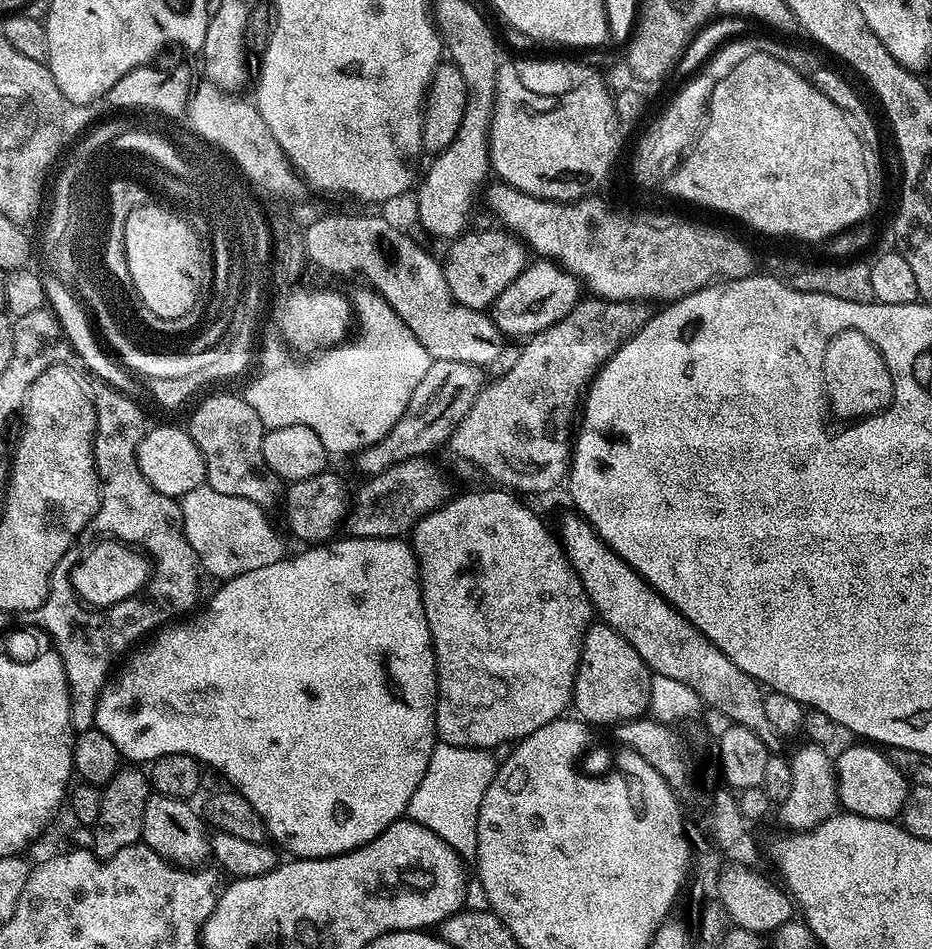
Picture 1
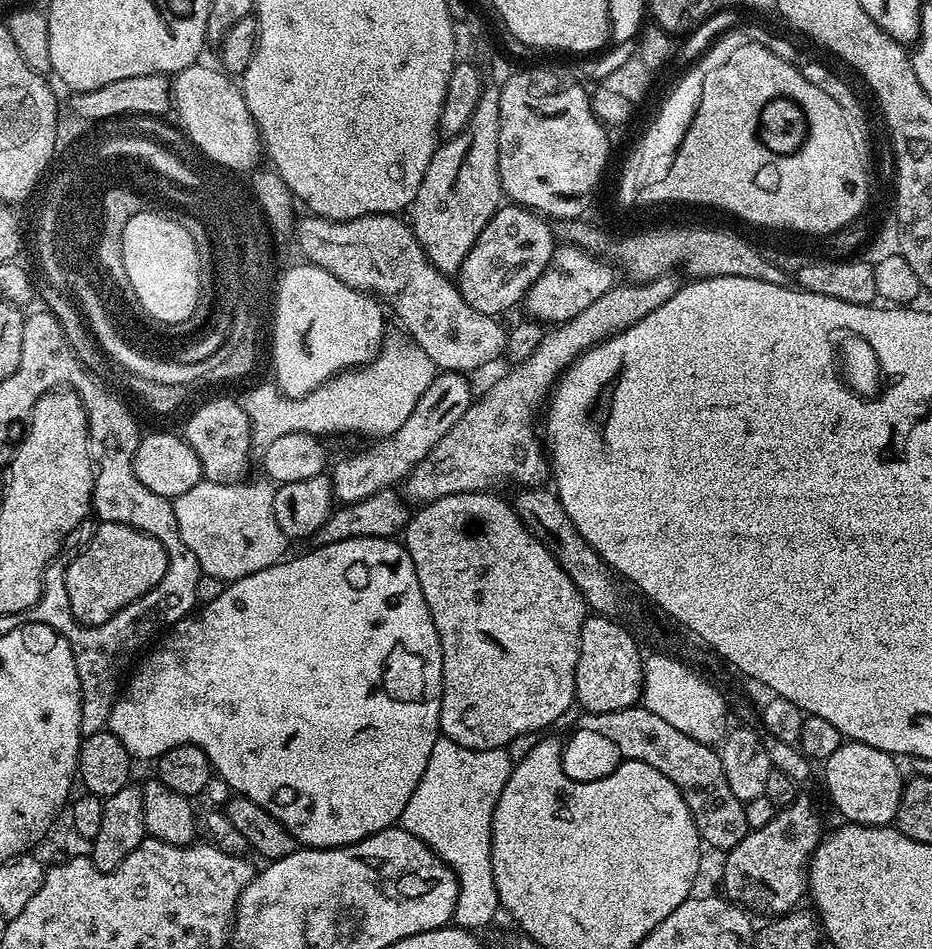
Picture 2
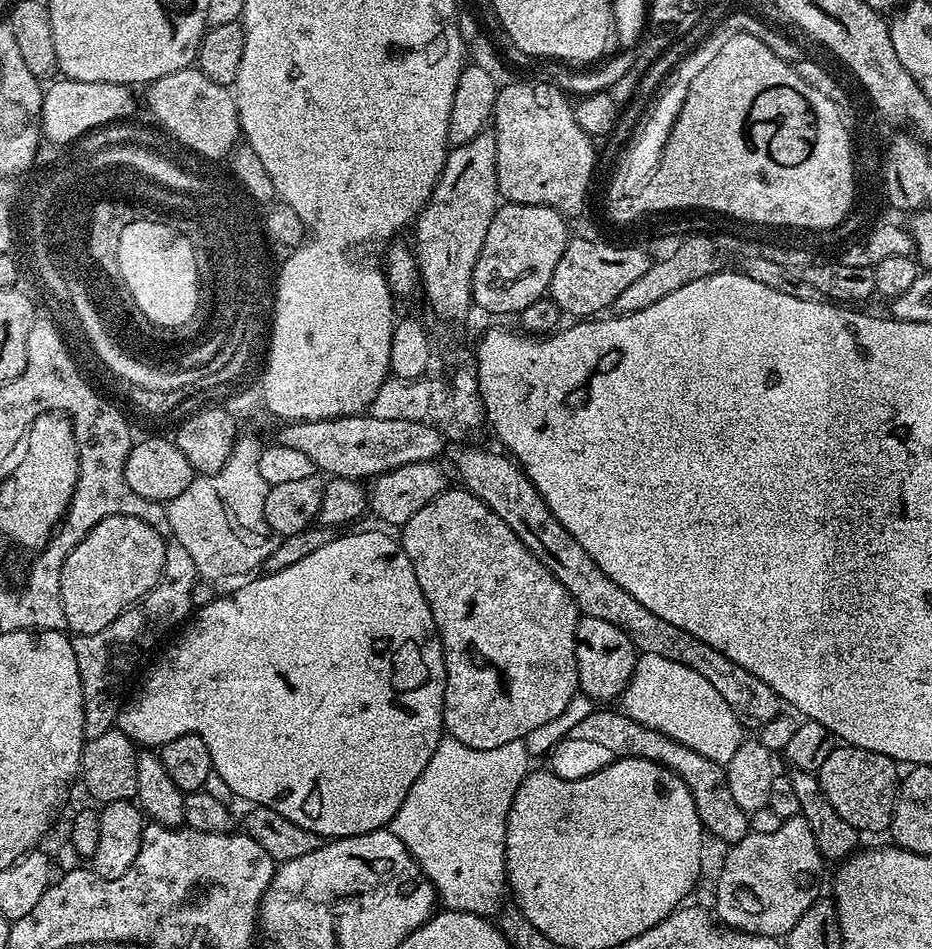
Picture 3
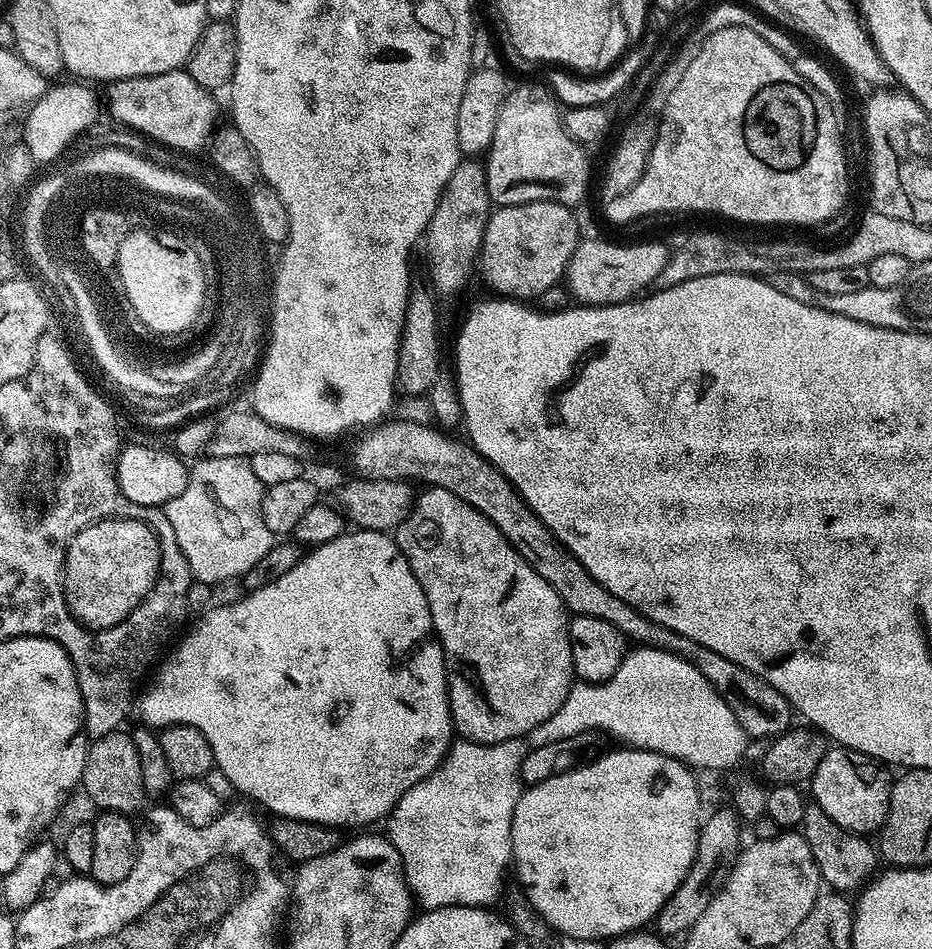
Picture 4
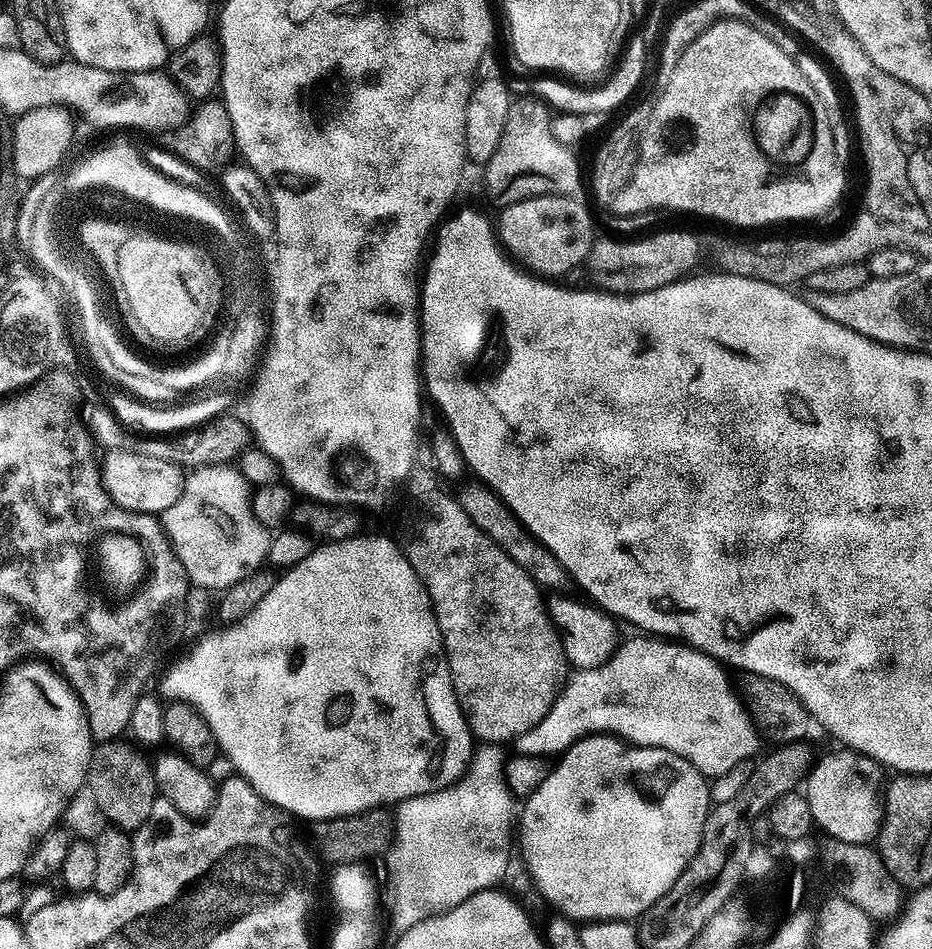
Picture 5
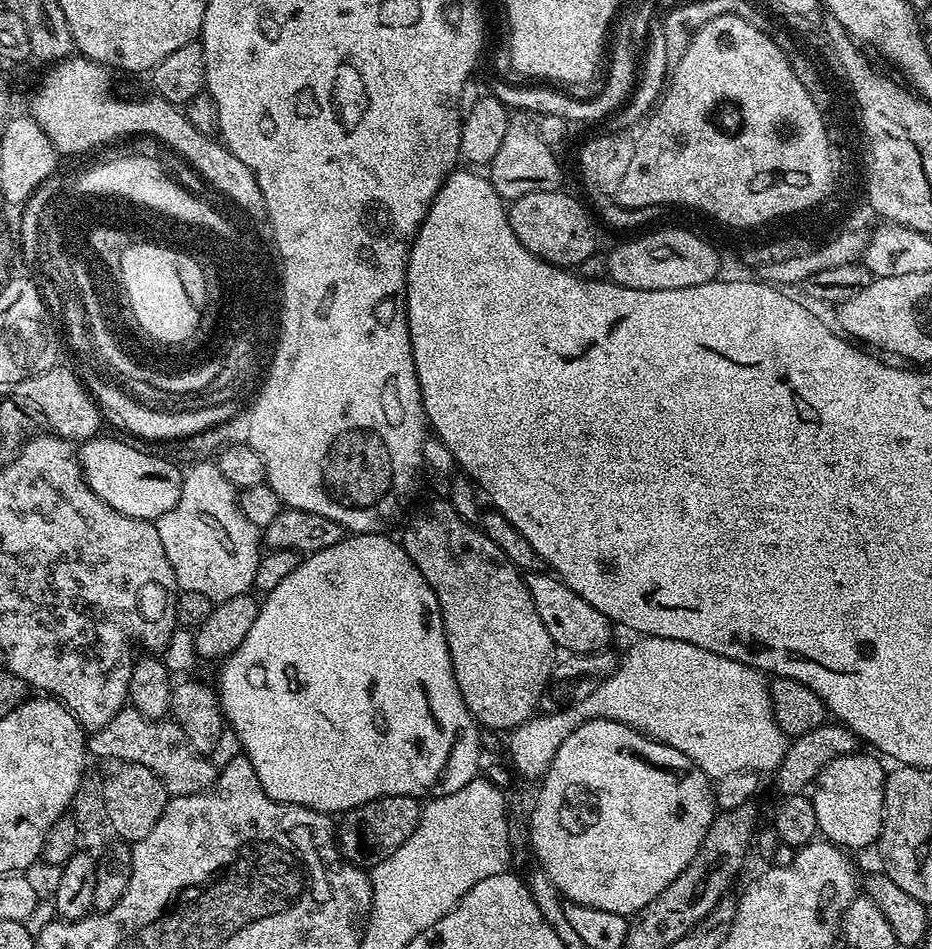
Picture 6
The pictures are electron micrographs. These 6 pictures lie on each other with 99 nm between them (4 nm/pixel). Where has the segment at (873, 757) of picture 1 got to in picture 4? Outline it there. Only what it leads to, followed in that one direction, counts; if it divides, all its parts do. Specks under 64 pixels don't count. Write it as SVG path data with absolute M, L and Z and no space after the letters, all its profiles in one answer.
M832 746L822 762L818 762L818 770L812 775L811 799L838 826L844 827L848 832L876 834L883 828L884 819L888 817L893 783L893 777L883 763L861 752Z

